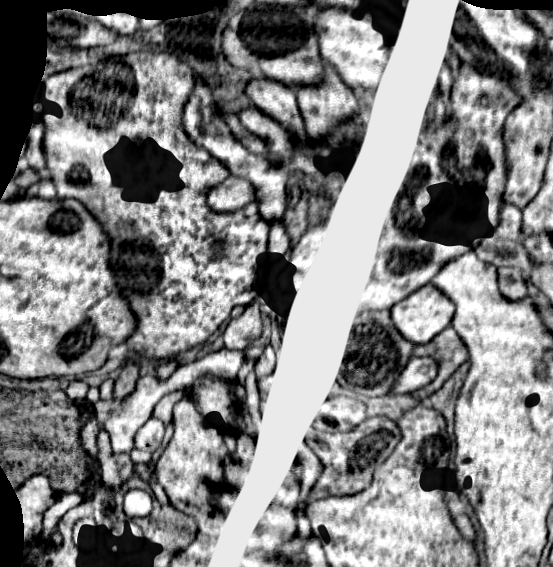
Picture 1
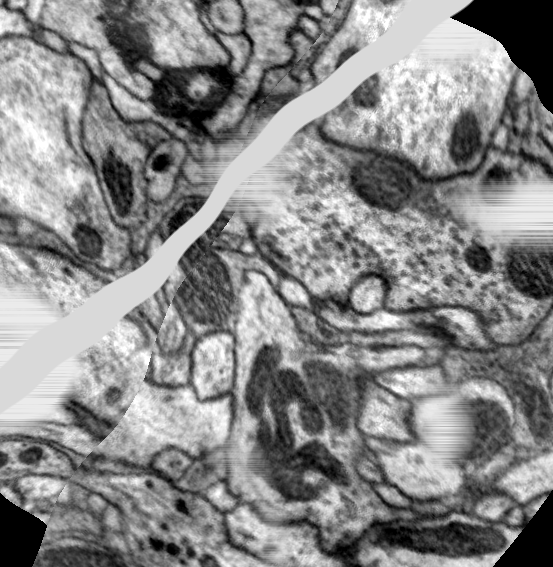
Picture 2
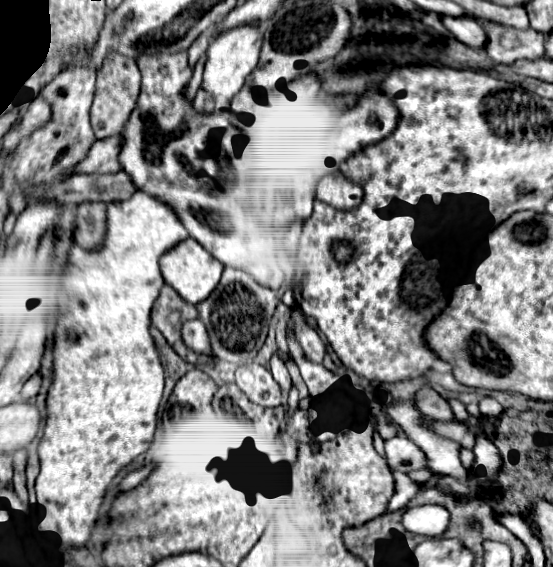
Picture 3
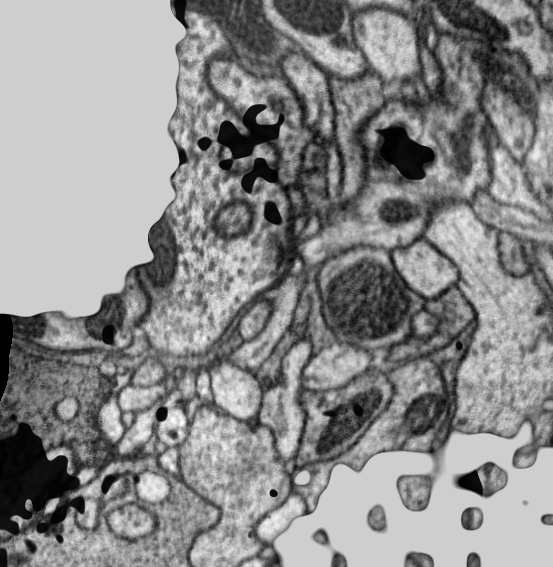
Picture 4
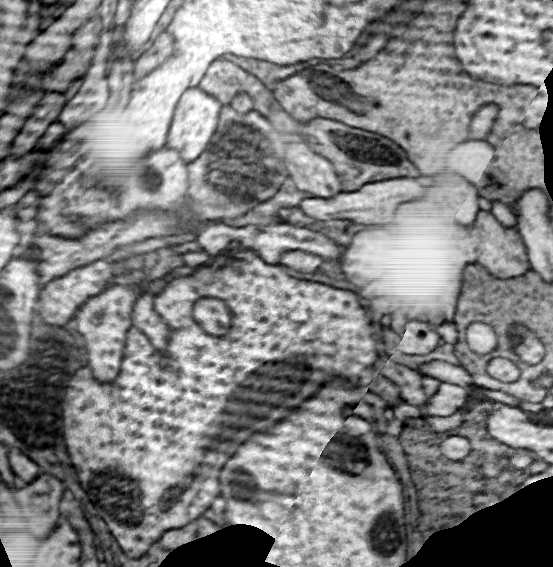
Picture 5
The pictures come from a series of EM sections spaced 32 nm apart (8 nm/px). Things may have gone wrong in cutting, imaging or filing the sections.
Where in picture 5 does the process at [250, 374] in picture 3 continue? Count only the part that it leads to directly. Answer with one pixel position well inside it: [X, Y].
[311, 172]

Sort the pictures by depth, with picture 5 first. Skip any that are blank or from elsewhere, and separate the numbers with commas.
5, 4, 3, 1, 2

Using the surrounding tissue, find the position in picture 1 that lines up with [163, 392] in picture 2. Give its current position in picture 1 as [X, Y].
[471, 339]

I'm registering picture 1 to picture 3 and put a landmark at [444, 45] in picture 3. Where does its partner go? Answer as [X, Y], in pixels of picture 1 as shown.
[166, 34]

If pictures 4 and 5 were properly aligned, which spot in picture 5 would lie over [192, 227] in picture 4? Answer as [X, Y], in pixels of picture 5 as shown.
[232, 356]

